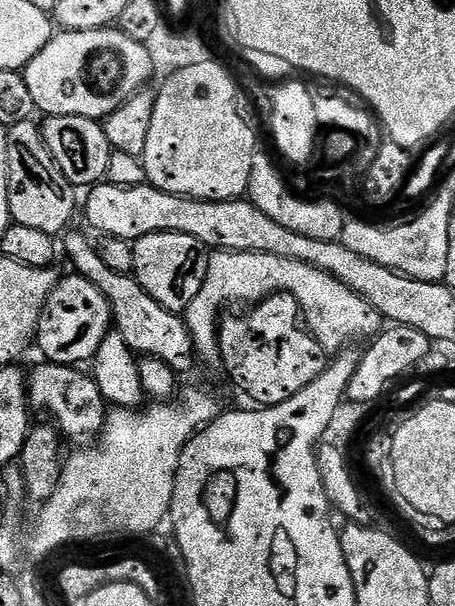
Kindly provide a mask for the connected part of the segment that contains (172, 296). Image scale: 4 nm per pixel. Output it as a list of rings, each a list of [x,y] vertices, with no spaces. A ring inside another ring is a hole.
[[[156,232],[132,241],[135,262],[132,275],[137,277],[139,286],[159,302],[168,312],[184,313],[187,306],[199,294],[203,286],[203,278],[207,278],[207,266],[211,255],[199,238],[191,238],[191,234],[178,232]]]

